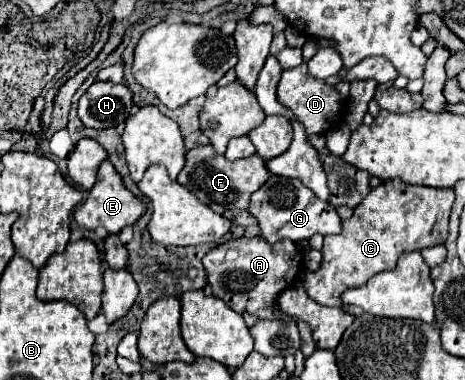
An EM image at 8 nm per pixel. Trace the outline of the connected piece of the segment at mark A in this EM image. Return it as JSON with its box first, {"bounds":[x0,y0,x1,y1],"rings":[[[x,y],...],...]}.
{"bounds":[203,237,301,319],"rings":[[[261,237],[253,239],[231,239],[215,247],[203,257],[203,267],[207,271],[209,285],[213,289],[213,295],[221,297],[231,309],[237,313],[251,313],[255,317],[269,319],[273,315],[273,303],[277,301],[279,293],[287,289],[297,273],[299,273],[299,263],[301,263],[301,253],[293,241],[281,239],[273,245],[269,245]]]}

